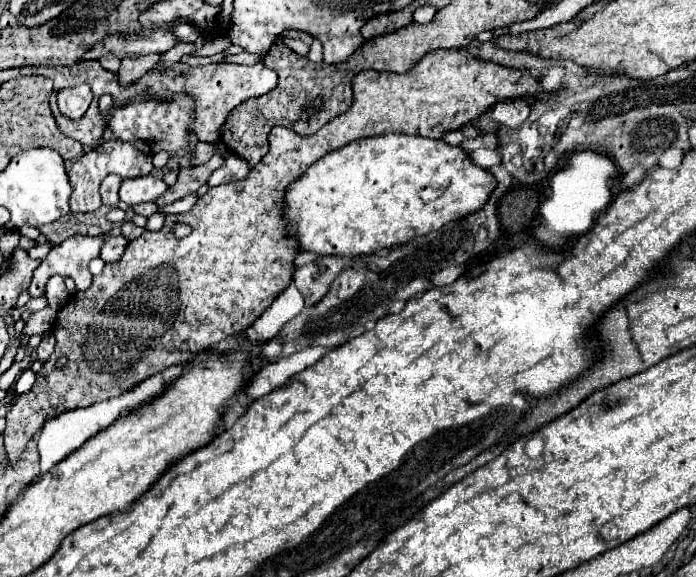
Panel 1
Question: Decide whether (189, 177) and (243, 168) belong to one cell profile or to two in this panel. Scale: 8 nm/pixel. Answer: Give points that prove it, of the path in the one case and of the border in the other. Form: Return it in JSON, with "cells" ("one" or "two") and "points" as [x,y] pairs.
{"cells":"two","points":[[207,184],[209,176],[211,176],[211,174],[217,168],[220,168],[223,165],[224,159]]}

